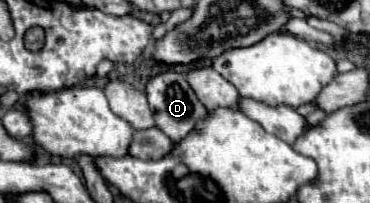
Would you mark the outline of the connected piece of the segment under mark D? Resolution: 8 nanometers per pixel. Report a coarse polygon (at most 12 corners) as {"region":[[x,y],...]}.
{"region":[[176,71],[146,87],[156,127],[180,143],[208,117]]}

